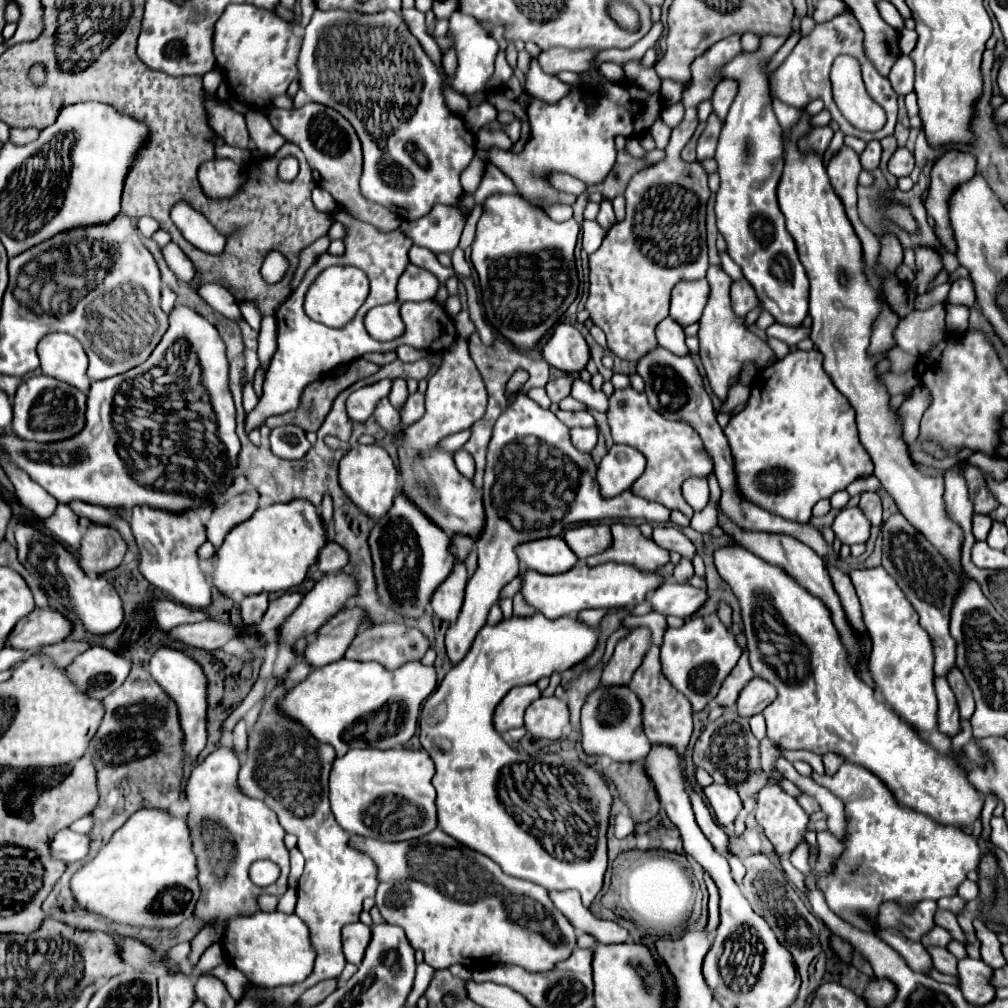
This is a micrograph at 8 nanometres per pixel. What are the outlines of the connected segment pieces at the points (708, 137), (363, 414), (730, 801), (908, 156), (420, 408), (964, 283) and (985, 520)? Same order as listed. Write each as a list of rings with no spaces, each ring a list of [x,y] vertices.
[[[716,112],[710,114],[704,132],[698,138],[698,160],[706,160],[712,158],[716,152],[716,140],[720,136],[720,128],[722,128],[722,120],[716,116]]]
[[[383,379],[352,392],[348,398],[348,404],[346,404],[348,416],[352,416],[352,420],[356,420],[356,422],[366,422],[372,416],[372,412],[376,410],[376,404],[388,394],[391,386],[391,380]]]
[[[710,784],[702,788],[702,792],[708,798],[710,808],[716,814],[716,820],[724,826],[730,826],[738,816],[738,812],[742,810],[742,800],[736,794],[736,790],[726,784]]]
[[[898,148],[890,162],[888,162],[888,170],[890,174],[894,174],[896,178],[902,178],[902,176],[910,176],[910,172],[914,170],[914,156],[908,148]]]
[[[410,394],[406,404],[404,404],[404,412],[402,412],[402,422],[404,426],[414,424],[416,420],[420,420],[424,416],[424,396],[422,394]]]
[[[958,278],[952,282],[950,294],[948,294],[948,302],[952,304],[964,304],[964,306],[972,306],[976,302],[976,292],[974,292],[974,284],[970,278]]]
[[[974,516],[974,520],[972,520],[974,538],[976,540],[986,540],[990,526],[992,526],[992,518],[990,516]]]

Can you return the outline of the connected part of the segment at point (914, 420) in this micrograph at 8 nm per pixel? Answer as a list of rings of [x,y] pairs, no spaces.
[[[916,386],[912,398],[906,400],[898,410],[898,418],[902,422],[902,436],[904,436],[908,446],[912,446],[916,442],[916,438],[918,438],[920,418],[924,414],[924,408],[928,406],[926,400],[928,400],[928,392],[924,392],[924,388]]]

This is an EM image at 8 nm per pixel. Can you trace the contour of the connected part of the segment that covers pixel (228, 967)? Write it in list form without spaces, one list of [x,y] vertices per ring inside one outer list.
[[[220,964],[214,970],[210,970],[210,974],[216,974],[216,978],[220,978],[226,984],[226,988],[234,1000],[242,998],[242,992],[248,986],[248,978],[240,970],[232,968],[232,964]]]

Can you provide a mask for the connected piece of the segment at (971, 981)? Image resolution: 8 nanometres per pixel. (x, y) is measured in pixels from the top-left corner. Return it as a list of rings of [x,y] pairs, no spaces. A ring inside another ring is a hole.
[[[964,958],[958,962],[960,990],[970,1004],[982,1006],[994,998],[996,988],[992,988],[992,972],[994,970],[982,960]]]

